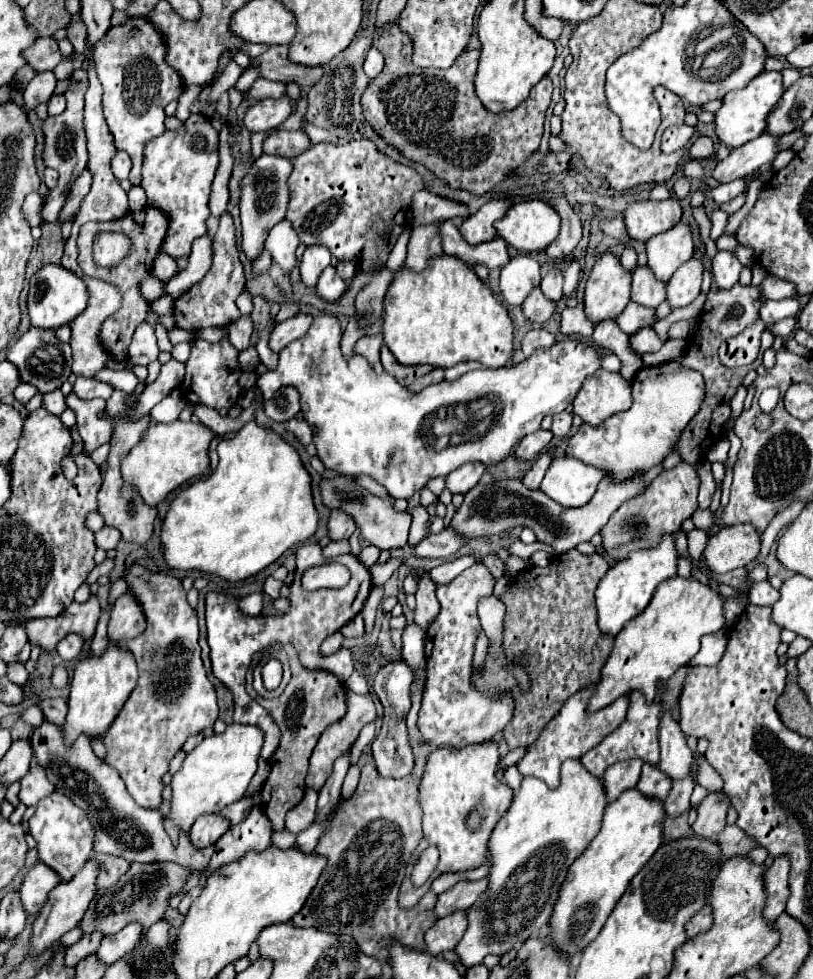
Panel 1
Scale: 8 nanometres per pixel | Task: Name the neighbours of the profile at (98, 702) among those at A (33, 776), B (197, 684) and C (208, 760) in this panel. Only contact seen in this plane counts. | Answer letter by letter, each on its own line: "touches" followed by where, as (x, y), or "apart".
A: apart
B: touches (130, 693)
C: apart

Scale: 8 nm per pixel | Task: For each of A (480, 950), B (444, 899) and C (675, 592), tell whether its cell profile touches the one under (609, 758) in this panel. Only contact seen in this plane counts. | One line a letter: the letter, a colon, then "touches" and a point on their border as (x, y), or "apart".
A: touches (588, 771)
B: apart
C: touches (643, 693)

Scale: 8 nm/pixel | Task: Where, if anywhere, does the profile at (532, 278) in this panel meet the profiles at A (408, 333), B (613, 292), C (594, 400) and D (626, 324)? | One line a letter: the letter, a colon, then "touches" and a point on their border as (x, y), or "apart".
A: touches (504, 303)
B: apart
C: apart
D: apart

